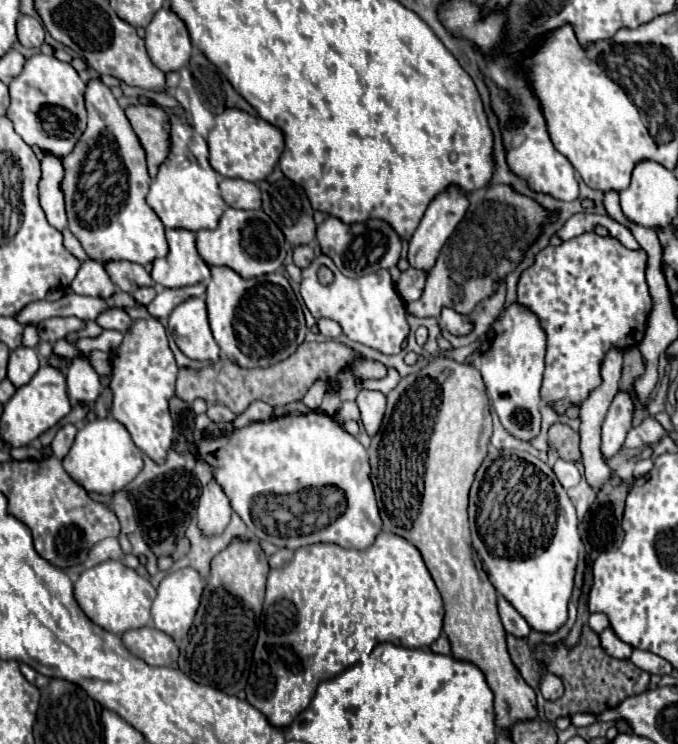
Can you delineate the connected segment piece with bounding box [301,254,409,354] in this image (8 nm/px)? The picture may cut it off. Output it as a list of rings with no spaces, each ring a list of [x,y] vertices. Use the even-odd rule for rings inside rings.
[[[317,256],[309,268],[303,270],[303,282],[301,282],[301,296],[309,308],[309,312],[319,320],[321,316],[323,318],[331,318],[335,322],[339,322],[339,326],[343,328],[343,332],[351,338],[351,340],[357,340],[365,346],[371,346],[383,354],[399,354],[401,352],[401,346],[405,342],[405,338],[409,336],[409,324],[407,324],[407,318],[405,318],[405,302],[399,298],[399,294],[395,292],[395,286],[391,282],[391,276],[387,270],[383,272],[373,272],[373,274],[367,274],[367,276],[361,276],[361,278],[347,278],[343,276],[335,264],[331,262],[329,256]],[[319,266],[327,266],[329,270],[333,270],[335,274],[335,280],[333,284],[329,286],[321,286],[319,280],[317,280],[317,270]]]

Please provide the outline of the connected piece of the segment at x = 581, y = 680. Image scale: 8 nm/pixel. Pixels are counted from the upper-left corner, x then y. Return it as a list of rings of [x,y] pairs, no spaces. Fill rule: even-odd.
[[[583,626],[581,638],[573,648],[567,648],[565,642],[557,642],[557,644],[539,642],[531,648],[527,638],[515,638],[511,634],[507,634],[507,646],[513,664],[517,666],[521,676],[529,682],[529,686],[539,686],[543,678],[541,666],[545,666],[547,672],[561,678],[565,686],[565,694],[561,696],[561,706],[557,704],[555,710],[549,712],[549,718],[557,718],[559,714],[573,716],[577,712],[587,712],[597,716],[609,708],[619,706],[627,696],[645,692],[649,686],[649,674],[643,672],[641,668],[635,668],[631,660],[615,660],[613,656],[607,656],[607,652],[603,652],[599,644],[599,636],[589,626]]]

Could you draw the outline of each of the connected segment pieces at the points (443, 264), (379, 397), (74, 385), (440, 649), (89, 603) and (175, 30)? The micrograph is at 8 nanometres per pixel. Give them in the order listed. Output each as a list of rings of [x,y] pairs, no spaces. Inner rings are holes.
[[[507,184],[487,186],[471,194],[465,218],[443,246],[435,268],[427,276],[423,296],[407,304],[407,312],[417,318],[439,318],[443,308],[453,308],[463,316],[473,314],[481,302],[497,294],[499,282],[515,270],[523,260],[523,252],[541,234],[541,228],[555,222],[557,214],[557,210],[547,210],[537,200],[515,192]]]
[[[361,390],[357,396],[357,406],[361,410],[361,422],[369,436],[379,432],[379,426],[385,416],[385,396],[373,390]]]
[[[75,356],[71,358],[71,364],[65,372],[67,380],[67,396],[71,404],[83,402],[93,404],[101,394],[101,380],[95,368],[89,364],[87,356]]]
[[[441,634],[441,636],[429,646],[429,650],[435,652],[435,654],[445,654],[445,656],[449,656],[449,654],[451,654],[451,648],[449,648],[449,640],[447,640],[447,636]]]
[[[107,560],[89,570],[83,570],[75,582],[73,592],[77,604],[87,614],[87,618],[103,630],[113,632],[117,636],[121,636],[127,630],[149,626],[151,622],[149,610],[155,600],[155,588],[147,578],[139,576],[135,570],[127,568],[119,560]]]
[[[171,10],[155,12],[147,26],[145,46],[153,64],[161,72],[171,72],[187,66],[191,58],[191,36],[185,22]]]

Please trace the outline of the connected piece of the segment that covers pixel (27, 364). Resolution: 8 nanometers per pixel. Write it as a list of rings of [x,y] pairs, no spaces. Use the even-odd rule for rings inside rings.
[[[15,348],[11,352],[9,358],[9,370],[7,370],[7,378],[11,380],[11,384],[15,388],[25,386],[39,370],[39,360],[37,360],[37,352],[31,348]]]

